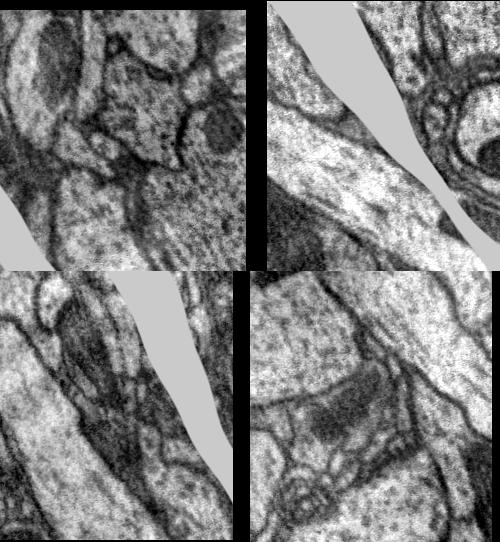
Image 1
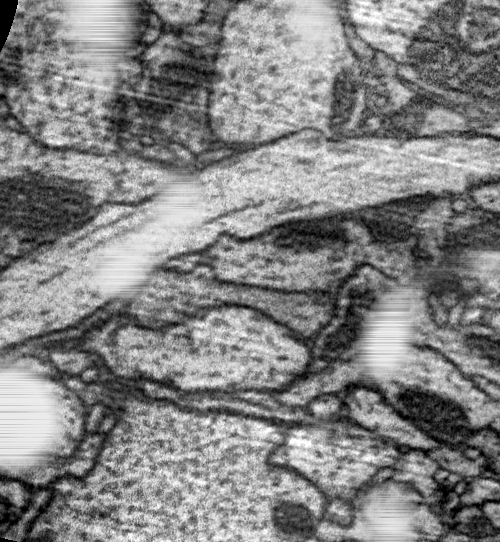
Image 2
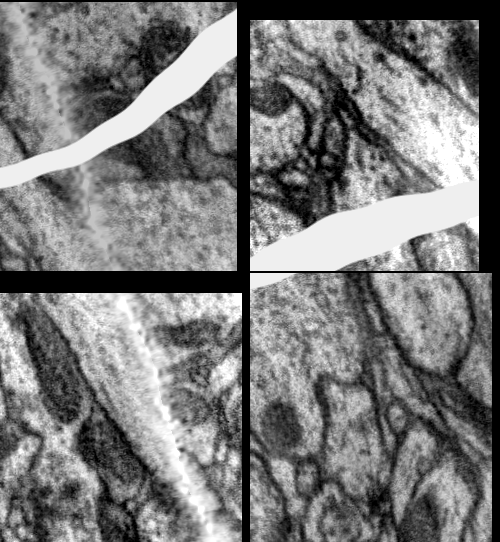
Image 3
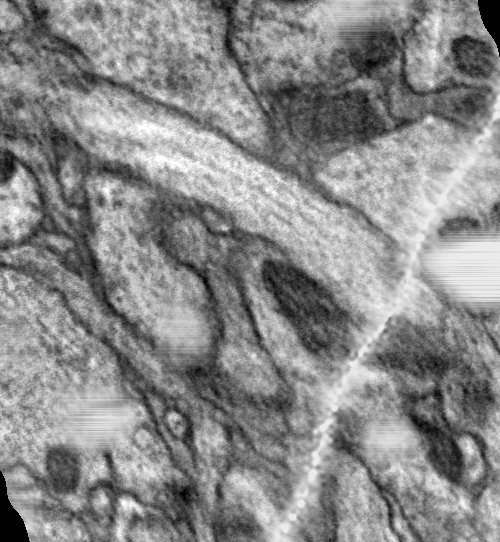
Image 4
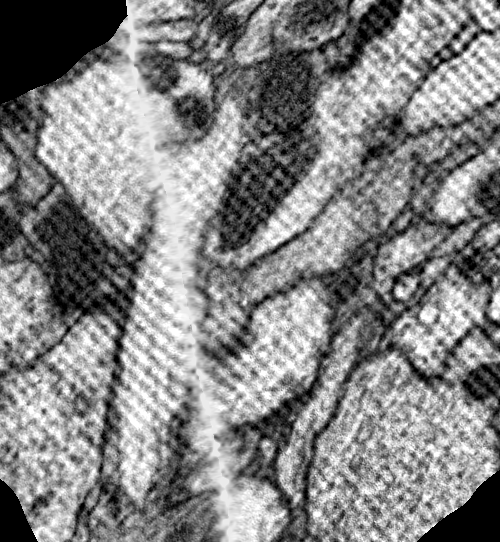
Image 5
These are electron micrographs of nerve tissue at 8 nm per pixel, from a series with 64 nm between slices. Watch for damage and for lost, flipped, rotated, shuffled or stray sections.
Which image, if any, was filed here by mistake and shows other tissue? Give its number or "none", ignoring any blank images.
none

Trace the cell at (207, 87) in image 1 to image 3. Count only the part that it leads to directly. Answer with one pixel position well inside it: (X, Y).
(308, 478)

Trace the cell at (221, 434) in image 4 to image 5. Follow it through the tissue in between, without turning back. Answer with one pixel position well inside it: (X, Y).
(403, 251)

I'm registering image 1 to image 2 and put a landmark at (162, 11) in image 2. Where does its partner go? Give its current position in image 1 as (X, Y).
(277, 468)

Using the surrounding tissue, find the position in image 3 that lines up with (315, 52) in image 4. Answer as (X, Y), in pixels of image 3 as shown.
(115, 54)

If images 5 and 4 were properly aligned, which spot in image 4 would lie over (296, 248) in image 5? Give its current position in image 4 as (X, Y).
(245, 331)

